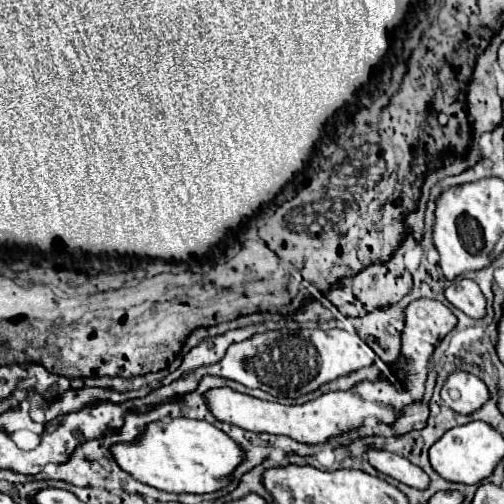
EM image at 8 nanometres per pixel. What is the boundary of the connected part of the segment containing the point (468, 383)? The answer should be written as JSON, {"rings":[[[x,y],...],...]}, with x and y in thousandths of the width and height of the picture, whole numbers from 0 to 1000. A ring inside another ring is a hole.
{"rings":[[[903,734],[883,758],[875,774],[875,790],[903,817],[938,821],[970,794],[970,774],[954,750],[931,738]]]}

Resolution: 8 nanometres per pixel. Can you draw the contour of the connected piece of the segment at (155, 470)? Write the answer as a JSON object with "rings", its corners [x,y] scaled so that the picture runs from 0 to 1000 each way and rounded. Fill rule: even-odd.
{"rings":[[[343,829],[300,837],[268,881],[232,881],[220,889],[232,921],[268,952],[323,976],[415,980],[458,956],[466,929],[482,917],[482,893],[442,853],[415,837]]]}

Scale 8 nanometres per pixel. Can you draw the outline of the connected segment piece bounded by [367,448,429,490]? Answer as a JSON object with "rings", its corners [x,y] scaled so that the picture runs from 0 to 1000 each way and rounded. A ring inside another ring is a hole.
{"rings":[[[732,893],[728,897],[728,913],[736,917],[740,929],[748,929],[752,937],[776,944],[788,956],[800,956],[815,968],[827,972],[843,972],[851,964],[851,944],[823,921],[815,921],[808,909],[776,901],[768,893]]]}

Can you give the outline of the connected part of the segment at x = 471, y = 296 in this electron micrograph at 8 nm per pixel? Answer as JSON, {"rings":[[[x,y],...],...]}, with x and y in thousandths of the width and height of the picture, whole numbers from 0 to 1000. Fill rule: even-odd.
{"rings":[[[907,556],[883,575],[883,591],[911,615],[919,615],[935,631],[962,631],[966,599],[938,556]]]}

